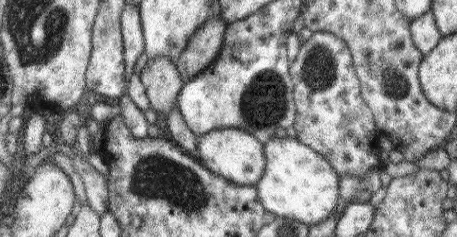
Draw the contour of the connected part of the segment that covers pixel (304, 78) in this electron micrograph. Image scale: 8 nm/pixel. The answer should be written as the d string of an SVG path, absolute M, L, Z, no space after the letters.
M313 33L307 41L301 41L299 55L295 57L289 73L295 83L293 99L295 99L297 115L295 115L293 129L297 131L297 139L303 145L309 145L315 153L321 153L333 165L333 169L337 173L363 177L365 173L371 171L371 167L381 165L379 151L377 151L377 147L379 147L377 139L381 133L379 133L371 107L365 103L365 99L361 95L361 79L355 73L351 47L335 33Z

